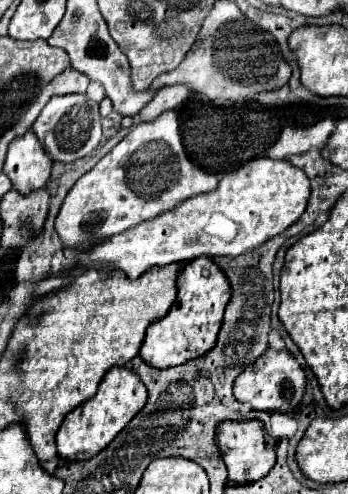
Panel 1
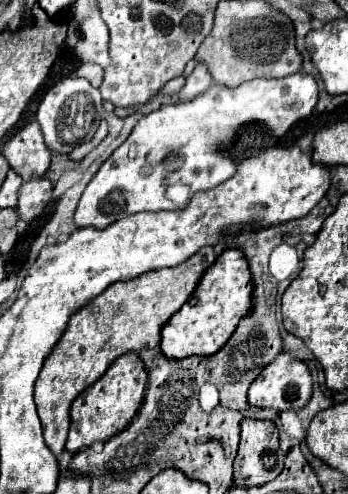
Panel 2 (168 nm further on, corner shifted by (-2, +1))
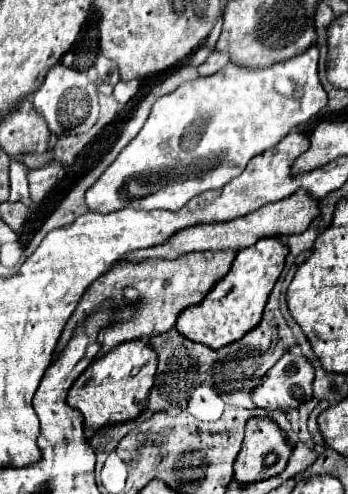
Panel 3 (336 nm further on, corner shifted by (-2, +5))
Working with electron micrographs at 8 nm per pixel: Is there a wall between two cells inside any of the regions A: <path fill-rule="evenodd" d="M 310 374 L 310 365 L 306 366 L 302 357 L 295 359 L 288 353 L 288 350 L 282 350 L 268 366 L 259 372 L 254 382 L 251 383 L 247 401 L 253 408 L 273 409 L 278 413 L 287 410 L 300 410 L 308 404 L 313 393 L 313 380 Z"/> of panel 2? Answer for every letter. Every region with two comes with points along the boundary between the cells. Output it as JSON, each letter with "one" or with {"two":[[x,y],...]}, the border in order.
{"A":"one"}

